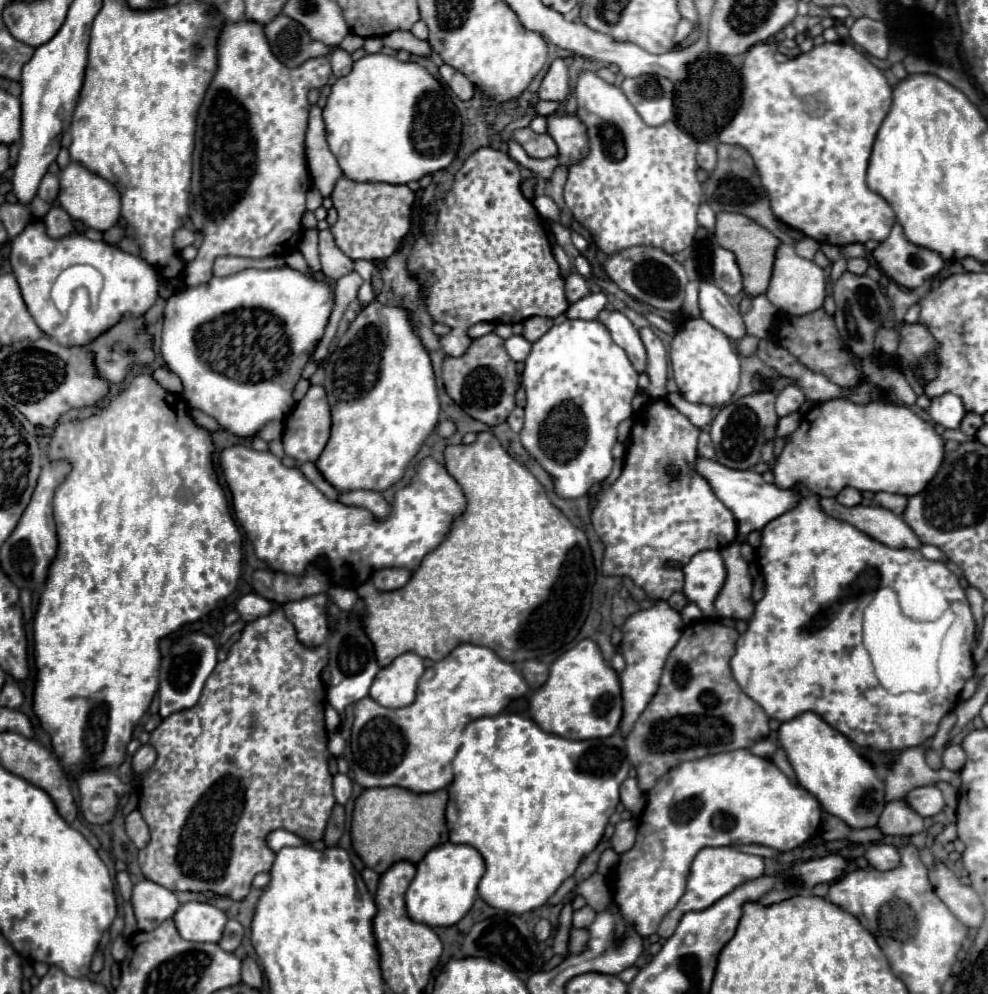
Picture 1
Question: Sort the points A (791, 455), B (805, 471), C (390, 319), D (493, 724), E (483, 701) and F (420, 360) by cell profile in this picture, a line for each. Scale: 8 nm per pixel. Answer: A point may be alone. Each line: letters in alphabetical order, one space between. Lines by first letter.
A B
C F
D
E

